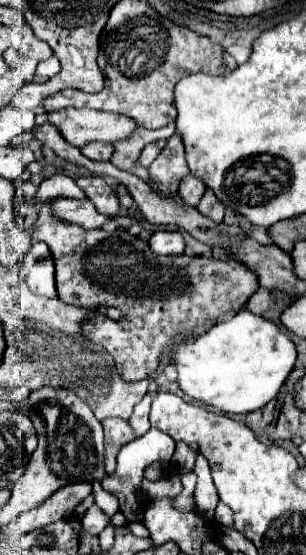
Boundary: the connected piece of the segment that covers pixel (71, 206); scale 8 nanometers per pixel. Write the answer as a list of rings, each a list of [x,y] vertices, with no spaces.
[[[55,198],[49,200],[53,206],[53,214],[59,220],[71,222],[71,224],[79,224],[83,228],[101,228],[105,224],[105,220],[109,220],[107,216],[99,214],[95,210],[95,206],[83,198],[83,200],[69,200],[69,198]]]

